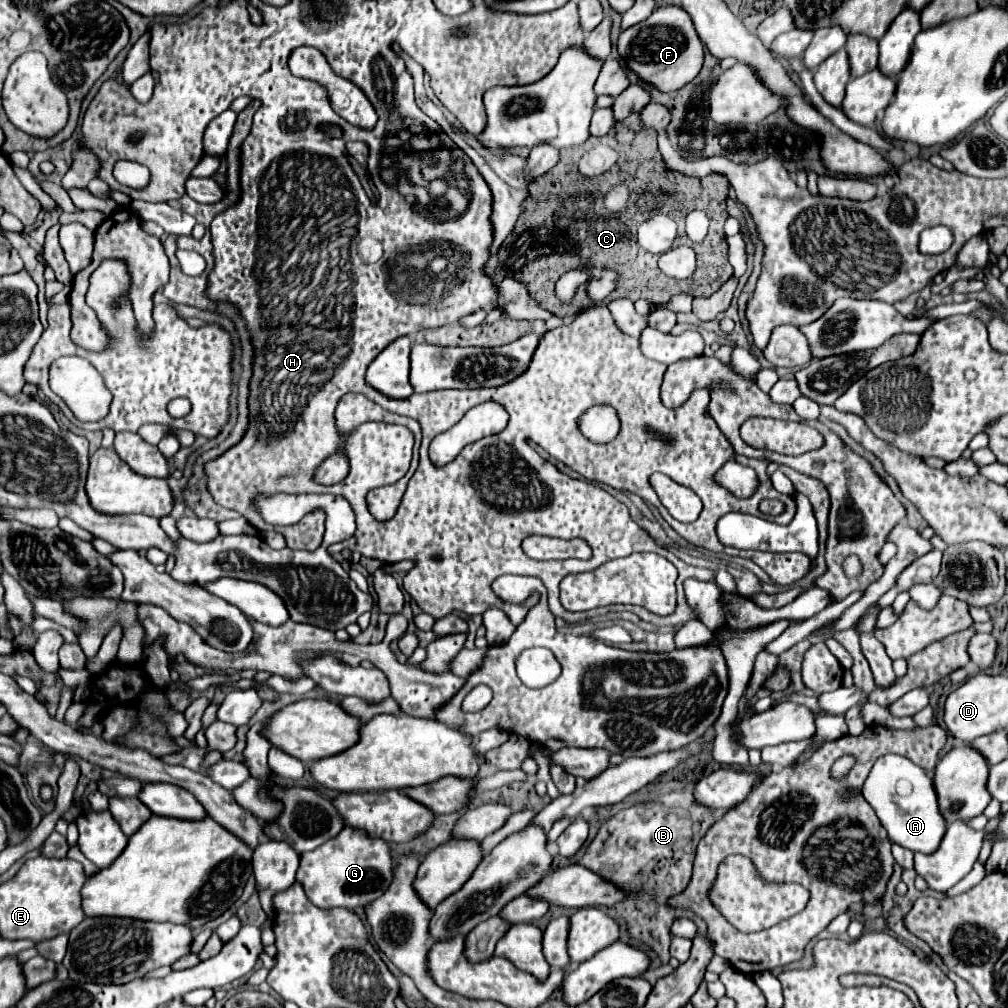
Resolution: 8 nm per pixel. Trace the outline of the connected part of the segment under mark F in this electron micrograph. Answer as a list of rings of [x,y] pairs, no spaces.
[[[661,6],[647,20],[623,30],[617,50],[631,70],[663,92],[685,86],[703,66],[703,42],[697,36],[689,14],[681,6]]]

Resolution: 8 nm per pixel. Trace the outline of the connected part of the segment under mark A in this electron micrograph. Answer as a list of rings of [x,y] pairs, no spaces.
[[[899,754],[881,756],[863,784],[863,798],[875,810],[877,818],[889,834],[889,840],[893,840],[895,844],[923,854],[935,852],[941,844],[941,838],[947,830],[947,822],[939,812],[933,780],[923,768],[919,768],[911,760]]]

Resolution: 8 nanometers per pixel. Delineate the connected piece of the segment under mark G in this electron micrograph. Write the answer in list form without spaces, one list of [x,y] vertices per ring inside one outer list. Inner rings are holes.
[[[347,826],[321,848],[301,856],[297,882],[303,886],[307,898],[315,906],[353,910],[383,896],[383,892],[389,888],[391,868],[393,858],[389,846],[381,838],[371,838],[365,830]]]

